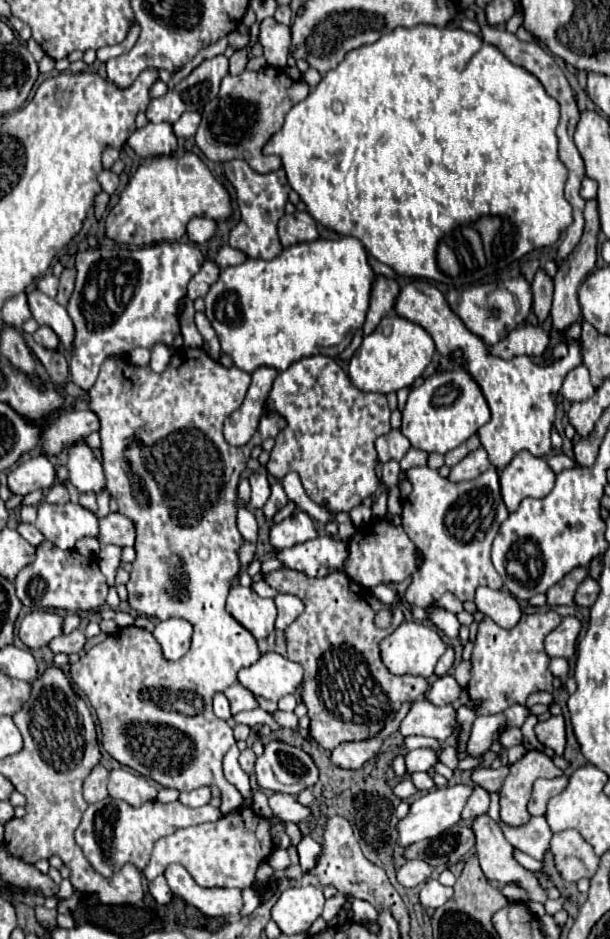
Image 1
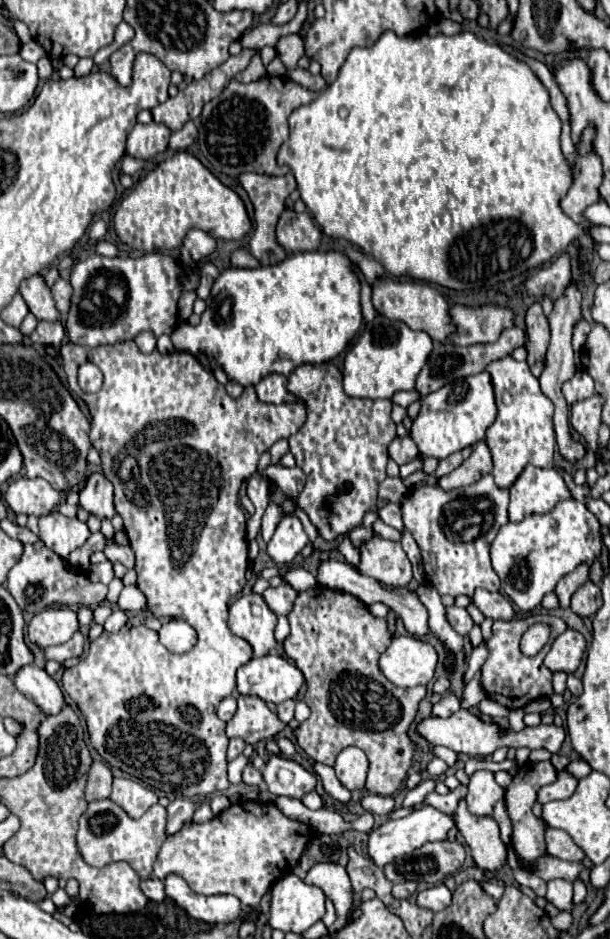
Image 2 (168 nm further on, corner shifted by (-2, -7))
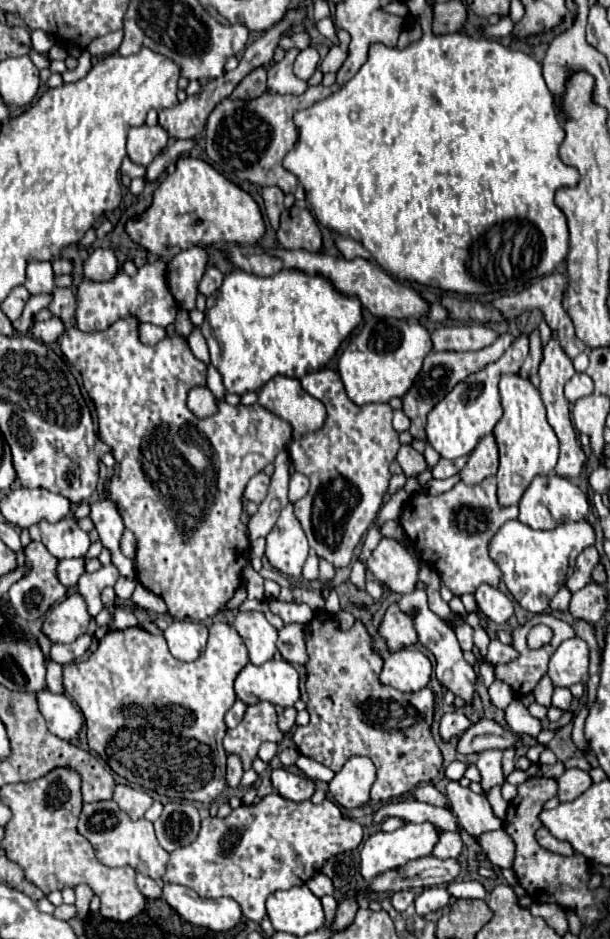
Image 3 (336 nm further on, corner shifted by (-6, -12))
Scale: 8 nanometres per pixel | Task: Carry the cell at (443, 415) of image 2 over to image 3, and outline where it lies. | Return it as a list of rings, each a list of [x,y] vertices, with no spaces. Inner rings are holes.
[[[519,334],[515,342],[507,348],[507,352],[493,364],[487,364],[483,370],[469,374],[463,382],[459,382],[427,416],[427,438],[429,444],[443,456],[443,458],[459,458],[471,454],[471,450],[477,446],[477,442],[487,436],[495,424],[499,422],[503,408],[501,408],[501,398],[499,398],[499,378],[501,370],[503,374],[515,374],[519,372],[525,356],[529,352],[529,336]]]

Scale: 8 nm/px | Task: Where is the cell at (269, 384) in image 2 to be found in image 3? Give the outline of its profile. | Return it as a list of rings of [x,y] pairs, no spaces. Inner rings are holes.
[[[279,374],[259,390],[259,404],[291,424],[291,440],[319,430],[327,418],[325,406],[305,392],[297,378],[283,378]]]

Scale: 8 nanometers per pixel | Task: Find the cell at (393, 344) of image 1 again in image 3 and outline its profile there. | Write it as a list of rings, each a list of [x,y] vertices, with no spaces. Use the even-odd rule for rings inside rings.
[[[369,318],[339,356],[339,374],[347,388],[347,396],[355,404],[389,402],[395,396],[401,398],[411,388],[431,348],[429,332],[415,320]]]

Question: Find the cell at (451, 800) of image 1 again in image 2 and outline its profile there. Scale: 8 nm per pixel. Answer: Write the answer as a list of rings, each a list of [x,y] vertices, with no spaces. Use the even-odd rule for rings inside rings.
[[[431,805],[415,809],[411,815],[403,817],[403,819],[391,819],[385,825],[381,825],[377,831],[369,833],[369,857],[379,865],[385,867],[387,863],[391,863],[393,859],[401,857],[403,853],[411,853],[419,847],[423,847],[429,841],[443,841],[447,839],[447,833],[455,827],[455,815],[447,815]]]

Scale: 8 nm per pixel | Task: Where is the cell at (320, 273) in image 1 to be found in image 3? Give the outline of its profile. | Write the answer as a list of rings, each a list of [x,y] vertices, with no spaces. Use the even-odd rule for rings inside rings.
[[[243,270],[225,276],[223,286],[207,298],[203,336],[211,352],[211,364],[219,370],[227,392],[255,392],[277,374],[303,378],[309,372],[321,370],[337,352],[341,342],[361,322],[361,302],[339,294],[323,276],[307,276],[299,270],[281,270],[271,278],[259,278]]]

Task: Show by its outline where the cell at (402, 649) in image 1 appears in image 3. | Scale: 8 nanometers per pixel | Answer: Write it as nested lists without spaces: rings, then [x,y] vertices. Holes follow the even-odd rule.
[[[403,648],[385,660],[381,684],[401,692],[417,692],[429,684],[431,670],[431,660],[423,652],[415,648]]]

